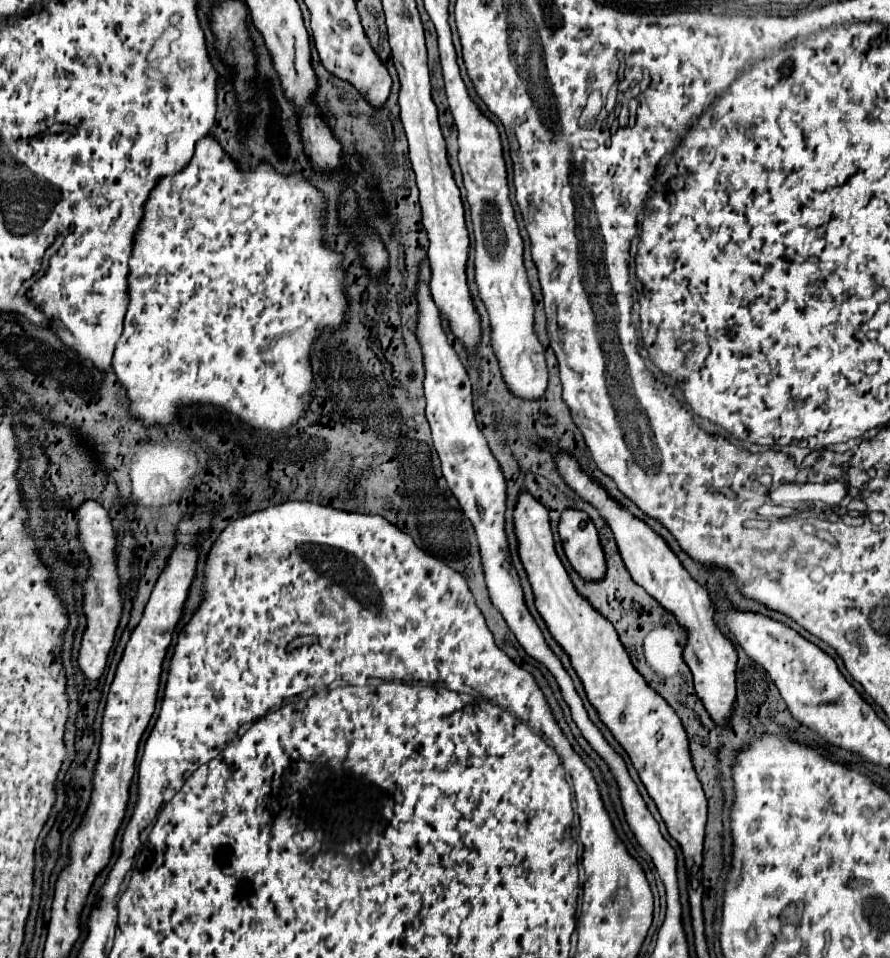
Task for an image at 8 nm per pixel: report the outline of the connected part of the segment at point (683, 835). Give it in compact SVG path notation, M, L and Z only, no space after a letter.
M521 493L513 519L519 539L519 557L529 575L537 611L545 619L555 641L571 657L571 663L585 685L585 693L601 721L629 753L633 767L645 783L651 799L657 803L667 831L681 845L685 859L701 859L707 797L697 779L689 753L689 739L681 719L677 719L677 713L667 705L667 701L659 697L659 693L655 693L645 677L641 677L633 667L611 621L591 609L589 601L575 591L575 585L555 551L547 509L529 493Z

